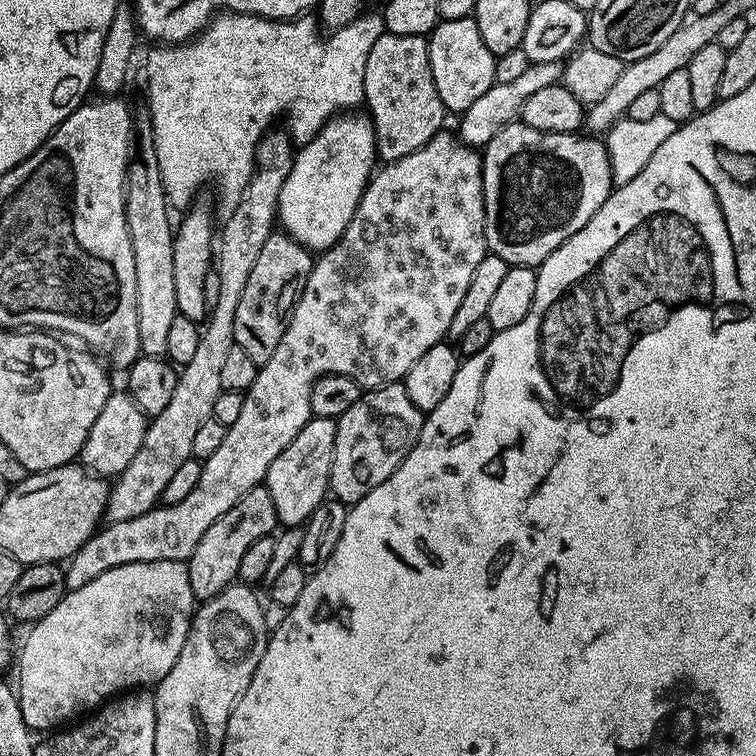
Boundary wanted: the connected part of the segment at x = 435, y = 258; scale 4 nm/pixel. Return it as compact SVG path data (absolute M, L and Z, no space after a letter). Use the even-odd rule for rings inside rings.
M441 130L426 146L414 150L414 154L406 154L406 158L385 163L384 169L377 171L368 182L367 188L361 194L356 213L346 226L344 236L339 243L324 252L313 263L312 273L298 298L296 307L288 318L288 325L282 334L282 342L278 342L280 352L316 352L320 360L328 360L328 352L356 352L356 364L348 360L348 368L356 368L356 381L361 389L371 390L384 384L394 384L403 381L404 375L430 350L430 346L441 343L448 335L448 327L458 311L466 290L470 287L470 278L474 278L474 270L478 262L488 252L488 244L484 240L484 187L482 186L482 156L479 151L465 146L448 130Z

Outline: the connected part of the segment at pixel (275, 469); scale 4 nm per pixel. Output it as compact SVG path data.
M317 416L311 418L301 428L301 432L294 437L285 449L269 464L266 477L266 487L270 498L274 498L274 510L276 519L284 526L300 526L314 514L314 510L329 495L328 479L330 478L330 466L334 458L334 438L336 437L336 420Z

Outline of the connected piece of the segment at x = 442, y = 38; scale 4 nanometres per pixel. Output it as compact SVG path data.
M472 18L441 20L427 37L427 41L430 50L430 70L434 74L438 98L442 98L449 113L463 114L481 94L486 94L486 90L490 90L490 86L496 83L496 57L490 50L486 50L486 42L482 42L482 34L478 34L478 26Z

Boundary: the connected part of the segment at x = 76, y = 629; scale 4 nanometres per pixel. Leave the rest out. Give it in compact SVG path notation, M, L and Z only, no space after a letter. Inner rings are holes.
M155 560L154 562L134 562L126 566L114 566L110 570L106 570L106 574L98 574L98 578L86 582L86 586L66 591L61 601L54 606L54 610L50 610L45 617L37 620L27 629L29 630L28 637L25 638L24 645L21 648L19 645L18 648L18 668L20 664L18 695L22 718L28 723L29 729L35 730L37 733L39 733L38 731L47 733L49 730L59 729L61 726L91 713L117 694L123 694L129 690L144 690L149 686L159 684L162 678L166 678L166 674L170 674L174 662L178 662L178 654L182 654L182 646L186 642L186 636L192 625L192 614L197 604L198 601L190 586L188 566L183 560Z

